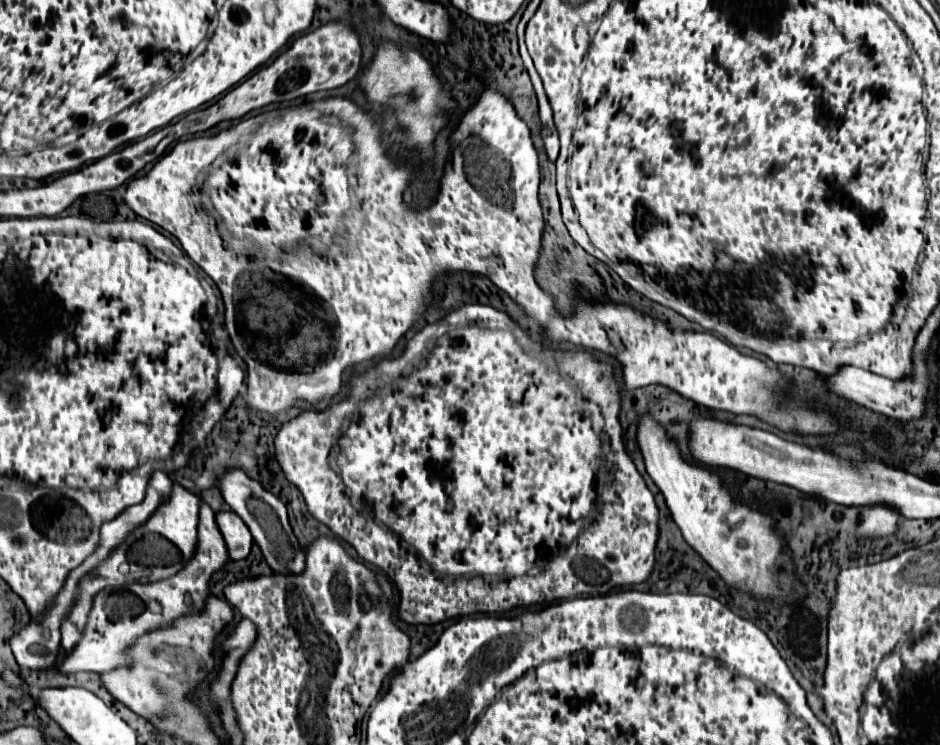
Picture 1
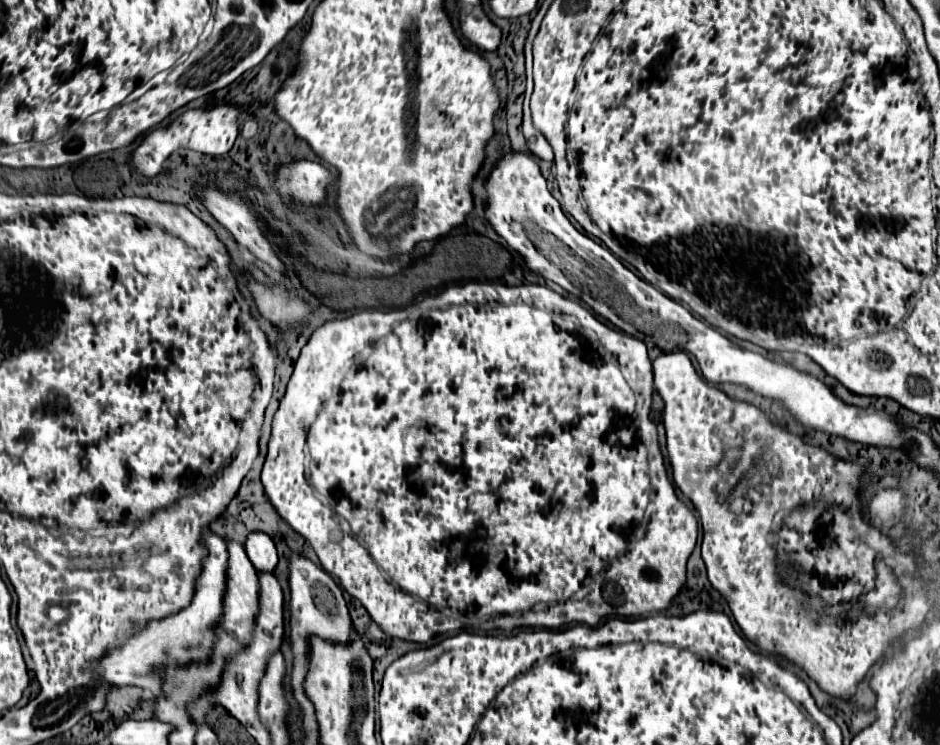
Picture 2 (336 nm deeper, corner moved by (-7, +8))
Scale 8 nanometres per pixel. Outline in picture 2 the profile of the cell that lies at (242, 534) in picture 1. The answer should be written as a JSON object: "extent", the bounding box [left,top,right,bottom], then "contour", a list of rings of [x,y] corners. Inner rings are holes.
{"extent":[245,531,277,571],"contour":[[[253,531],[245,539],[245,551],[249,561],[257,571],[273,571],[277,565],[277,551],[275,543],[269,535],[261,531]]]}

